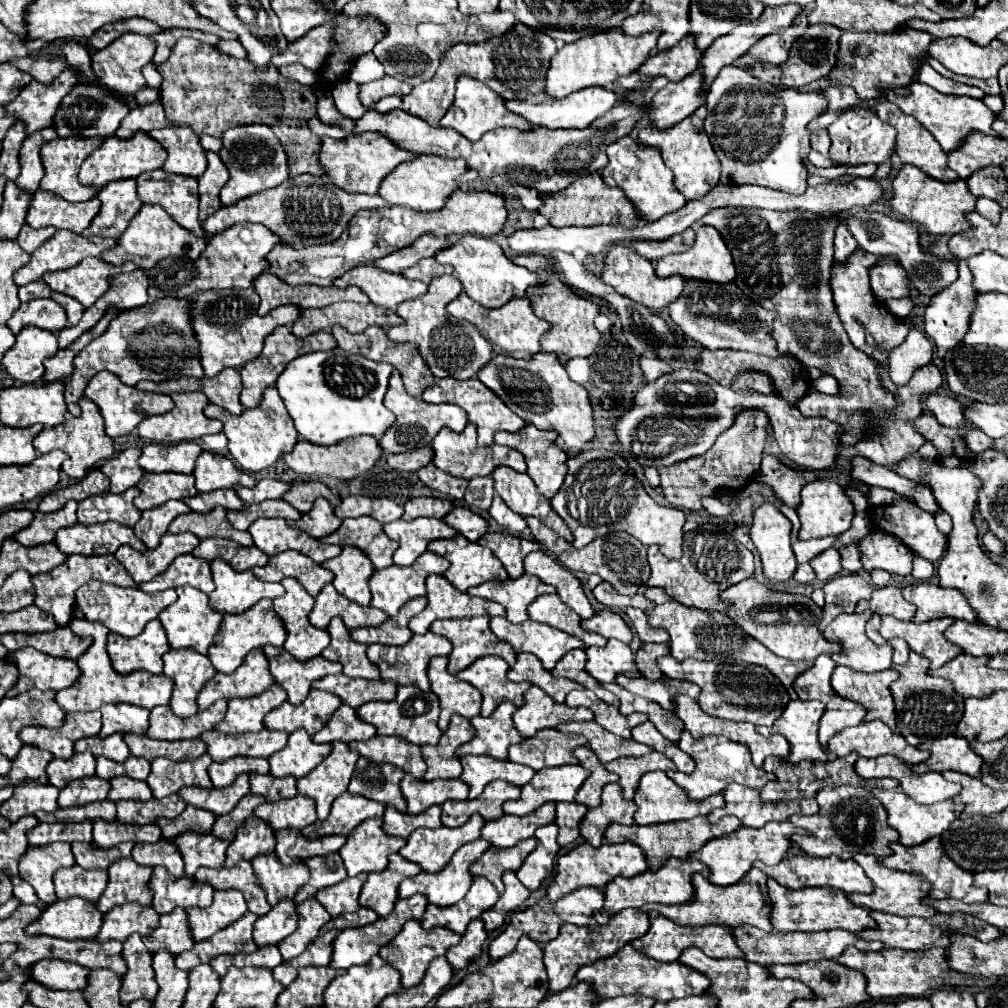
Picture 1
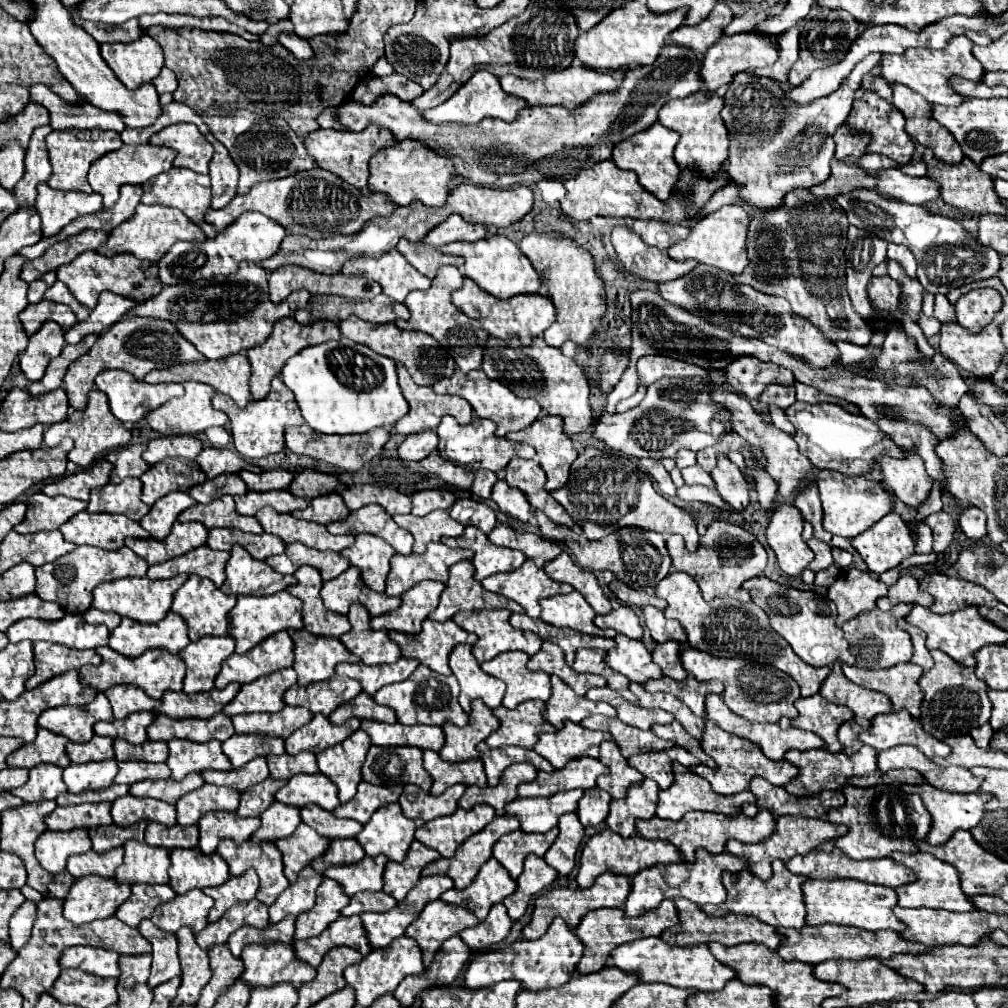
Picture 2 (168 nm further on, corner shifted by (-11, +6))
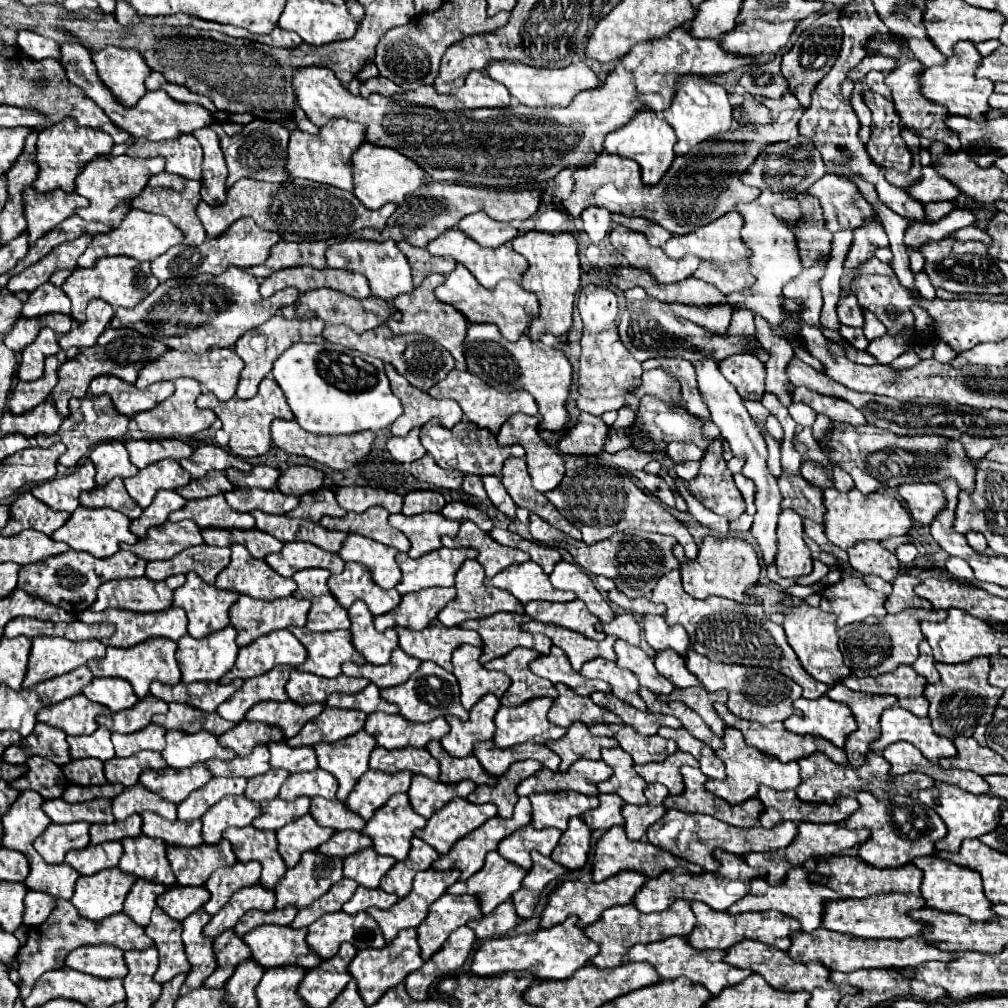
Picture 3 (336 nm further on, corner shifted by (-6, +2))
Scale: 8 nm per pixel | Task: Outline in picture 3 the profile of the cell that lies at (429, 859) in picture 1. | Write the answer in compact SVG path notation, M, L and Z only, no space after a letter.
M454 798L438 810L422 830L416 830L414 836L434 846L440 854L446 854L460 838L468 836L494 816L494 804L472 804L466 798Z

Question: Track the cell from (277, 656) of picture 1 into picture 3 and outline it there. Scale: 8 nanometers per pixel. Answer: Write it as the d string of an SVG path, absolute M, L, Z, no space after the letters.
M294 628L290 632L304 644L308 652L306 662L296 666L302 672L310 672L322 678L336 678L344 662L366 662L362 654L358 654L350 644L350 630L312 632L306 628Z

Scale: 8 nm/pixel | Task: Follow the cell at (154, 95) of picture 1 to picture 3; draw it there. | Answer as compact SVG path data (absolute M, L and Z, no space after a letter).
M216 112L214 114L214 124L222 152L226 156L228 164L228 182L226 186L230 188L234 182L240 178L252 178L252 180L264 180L264 182L286 182L290 180L290 174L286 170L286 152L288 152L288 138L290 132L280 124L280 122L268 122L268 120L252 120L242 128L242 132L228 136L220 128L220 122L228 122L228 114Z

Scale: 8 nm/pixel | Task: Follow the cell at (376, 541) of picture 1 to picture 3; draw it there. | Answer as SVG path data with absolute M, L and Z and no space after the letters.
M380 506L368 508L362 514L348 512L344 518L322 518L320 524L326 530L338 530L338 532L348 532L348 534L356 532L360 536L368 536L368 538L382 542L382 544L388 544L400 552L410 550L408 538L400 530L394 530L388 524L388 512Z

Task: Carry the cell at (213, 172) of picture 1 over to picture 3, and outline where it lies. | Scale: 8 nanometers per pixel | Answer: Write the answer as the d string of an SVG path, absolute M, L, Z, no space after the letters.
M212 128L194 130L194 136L204 148L202 164L202 200L210 206L220 206L226 200L226 162L218 144L218 136Z

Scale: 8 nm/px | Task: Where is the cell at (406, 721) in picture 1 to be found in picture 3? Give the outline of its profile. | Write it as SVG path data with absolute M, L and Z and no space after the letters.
M422 662L420 668L410 676L410 680L406 680L400 686L380 690L380 696L386 702L396 704L400 708L400 716L404 716L408 722L414 722L414 724L432 722L438 716L456 716L460 720L468 718L468 712L460 704L460 690L454 674L442 670L434 662Z

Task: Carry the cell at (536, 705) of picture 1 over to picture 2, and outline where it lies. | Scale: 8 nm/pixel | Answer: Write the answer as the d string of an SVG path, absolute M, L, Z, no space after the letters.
M551 676L551 684L553 684L553 694L547 700L545 718L555 728L563 728L567 720L581 722L591 714L617 716L617 710L613 706L609 706L607 702L591 702L585 696L573 694L573 690L557 676Z

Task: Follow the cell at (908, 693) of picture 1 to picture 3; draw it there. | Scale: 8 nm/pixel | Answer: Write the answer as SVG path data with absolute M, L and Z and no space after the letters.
M976 658L974 662L962 666L936 662L936 670L940 672L940 682L924 686L924 696L930 702L928 718L934 732L944 738L972 736L978 724L988 724L992 720L998 698L1002 696L1002 690L988 684L988 672L990 672L988 658Z

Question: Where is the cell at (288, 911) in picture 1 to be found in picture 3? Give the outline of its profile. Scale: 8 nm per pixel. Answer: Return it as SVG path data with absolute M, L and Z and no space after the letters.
M306 852L298 866L288 870L276 886L276 910L286 906L306 908L328 892L342 878L342 858L322 858L322 854Z

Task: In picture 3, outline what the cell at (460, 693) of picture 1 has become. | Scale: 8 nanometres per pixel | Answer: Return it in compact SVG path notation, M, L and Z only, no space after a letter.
M470 644L458 646L452 654L454 676L460 684L460 700L466 710L470 710L486 694L502 698L504 690L510 686L510 678L506 678L506 674L490 672L478 662L480 654L482 650Z

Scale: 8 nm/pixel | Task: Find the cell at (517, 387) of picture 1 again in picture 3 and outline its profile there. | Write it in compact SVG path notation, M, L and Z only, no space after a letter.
M472 324L466 336L466 364L472 374L480 376L498 392L530 392L540 408L542 430L562 432L568 428L570 414L566 400L570 396L572 366L560 350L548 348L542 342L532 342L528 336L522 336L518 342L508 342L498 332L498 326Z

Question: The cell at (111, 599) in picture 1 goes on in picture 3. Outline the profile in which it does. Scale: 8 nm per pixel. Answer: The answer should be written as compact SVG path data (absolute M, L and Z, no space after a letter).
M184 574L170 576L162 582L150 582L144 576L130 580L110 580L98 586L98 596L90 610L102 612L106 608L118 608L140 614L156 614L172 606L172 592L182 586L182 582Z

